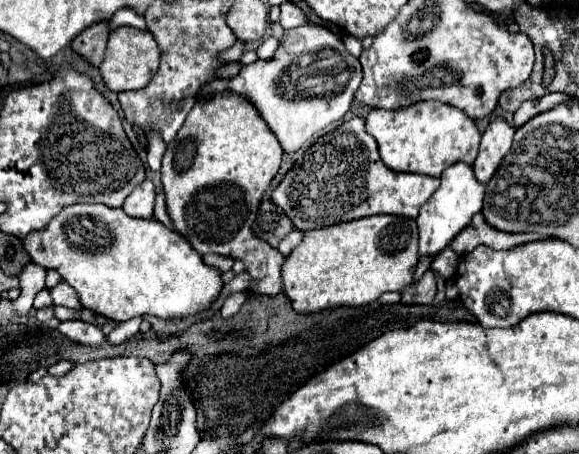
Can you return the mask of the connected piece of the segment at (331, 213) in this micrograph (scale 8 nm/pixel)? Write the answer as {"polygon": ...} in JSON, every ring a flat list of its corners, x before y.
{"polygon":[[351,117,335,131,319,137,273,189,271,201,291,219,293,229,311,231,371,215,401,215,417,219,419,207,437,191,439,179,395,173,379,157,375,139,365,133,365,121]]}

